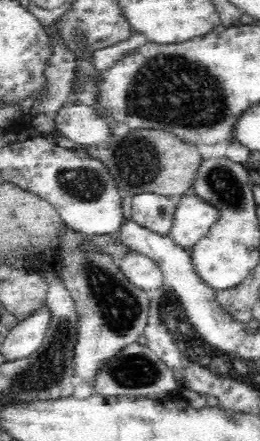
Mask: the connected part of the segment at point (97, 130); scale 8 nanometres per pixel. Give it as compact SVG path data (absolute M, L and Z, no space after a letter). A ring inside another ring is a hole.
M66 103L53 116L55 133L83 146L99 145L109 138L107 120L97 116L97 110L93 106L81 105L79 103Z

